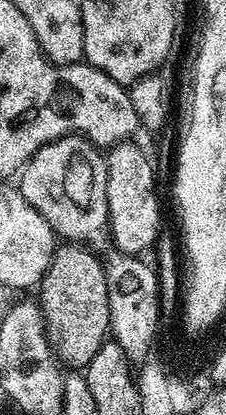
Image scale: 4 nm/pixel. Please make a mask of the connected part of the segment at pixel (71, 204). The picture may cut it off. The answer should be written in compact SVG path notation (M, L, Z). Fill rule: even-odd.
M73 132L47 142L38 148L38 152L34 152L18 175L18 189L21 196L46 220L55 235L69 243L83 244L101 252L110 246L107 175L105 155L90 139Z

